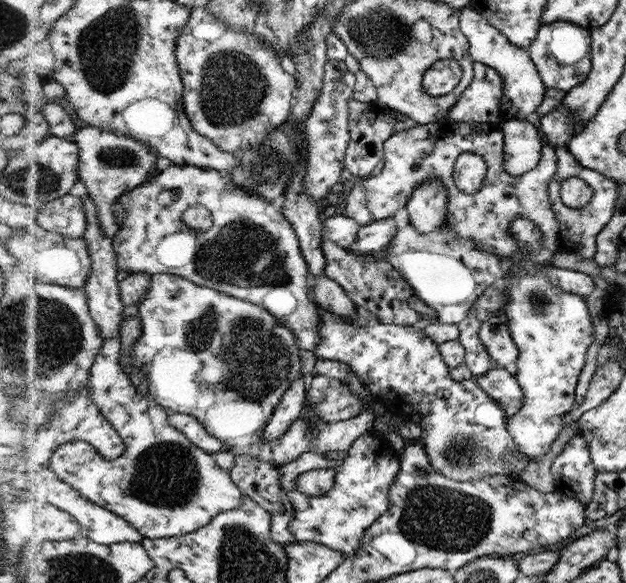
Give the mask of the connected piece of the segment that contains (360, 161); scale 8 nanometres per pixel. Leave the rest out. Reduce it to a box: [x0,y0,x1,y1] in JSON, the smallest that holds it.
[342,97,418,177]

